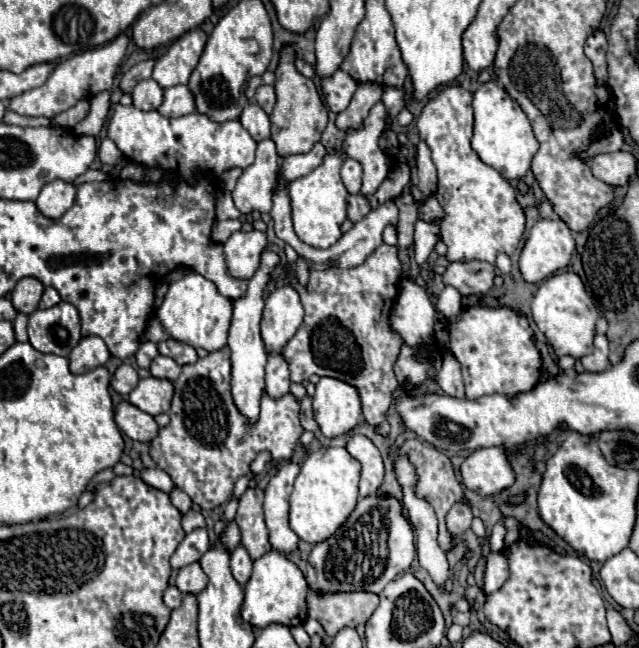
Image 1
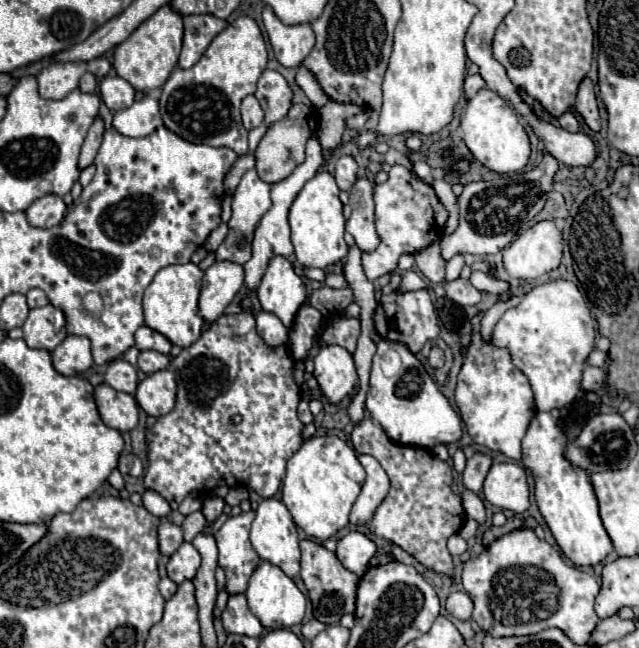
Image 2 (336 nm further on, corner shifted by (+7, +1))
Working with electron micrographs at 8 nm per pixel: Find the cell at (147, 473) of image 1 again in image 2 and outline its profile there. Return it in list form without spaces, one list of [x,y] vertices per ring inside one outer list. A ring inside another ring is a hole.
[[[145,491],[143,493],[143,505],[155,517],[167,517],[169,511],[171,511],[169,503],[165,499],[161,499],[161,495],[157,495],[155,491]]]

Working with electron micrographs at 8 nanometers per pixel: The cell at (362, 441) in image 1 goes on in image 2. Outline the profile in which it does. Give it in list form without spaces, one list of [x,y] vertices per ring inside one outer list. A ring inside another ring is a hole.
[[[359,455],[359,463],[363,465],[367,479],[363,483],[363,489],[351,509],[349,523],[351,525],[365,525],[371,521],[375,509],[381,505],[389,491],[389,477],[385,469],[379,465],[379,461],[371,455]]]

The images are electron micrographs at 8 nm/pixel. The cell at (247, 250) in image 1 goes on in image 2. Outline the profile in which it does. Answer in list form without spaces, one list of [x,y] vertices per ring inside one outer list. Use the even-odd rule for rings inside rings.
[[[213,263],[203,277],[203,287],[199,295],[199,317],[205,325],[217,321],[225,307],[235,299],[243,287],[243,267],[233,267],[233,263]]]

